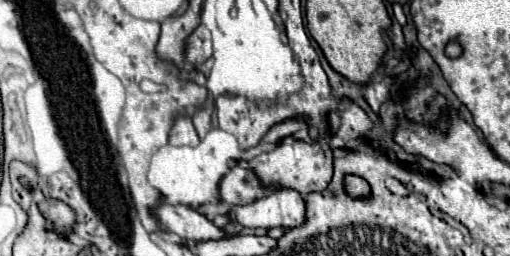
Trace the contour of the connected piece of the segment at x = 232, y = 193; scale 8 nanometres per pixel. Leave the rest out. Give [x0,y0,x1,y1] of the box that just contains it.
[220,165,276,205]

